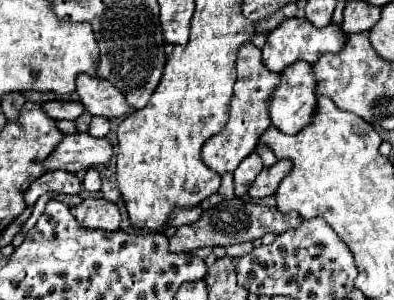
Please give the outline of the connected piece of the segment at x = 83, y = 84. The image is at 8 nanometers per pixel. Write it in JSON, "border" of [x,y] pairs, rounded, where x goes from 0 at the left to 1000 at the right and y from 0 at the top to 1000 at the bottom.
{"border":[[[206,243],[195,257],[195,297],[190,303],[201,310],[211,357],[231,383],[261,383],[261,390],[287,397],[287,390],[338,377],[338,363],[322,350],[307,303],[297,303],[297,290],[266,277],[266,263],[256,270],[251,257]]]}

